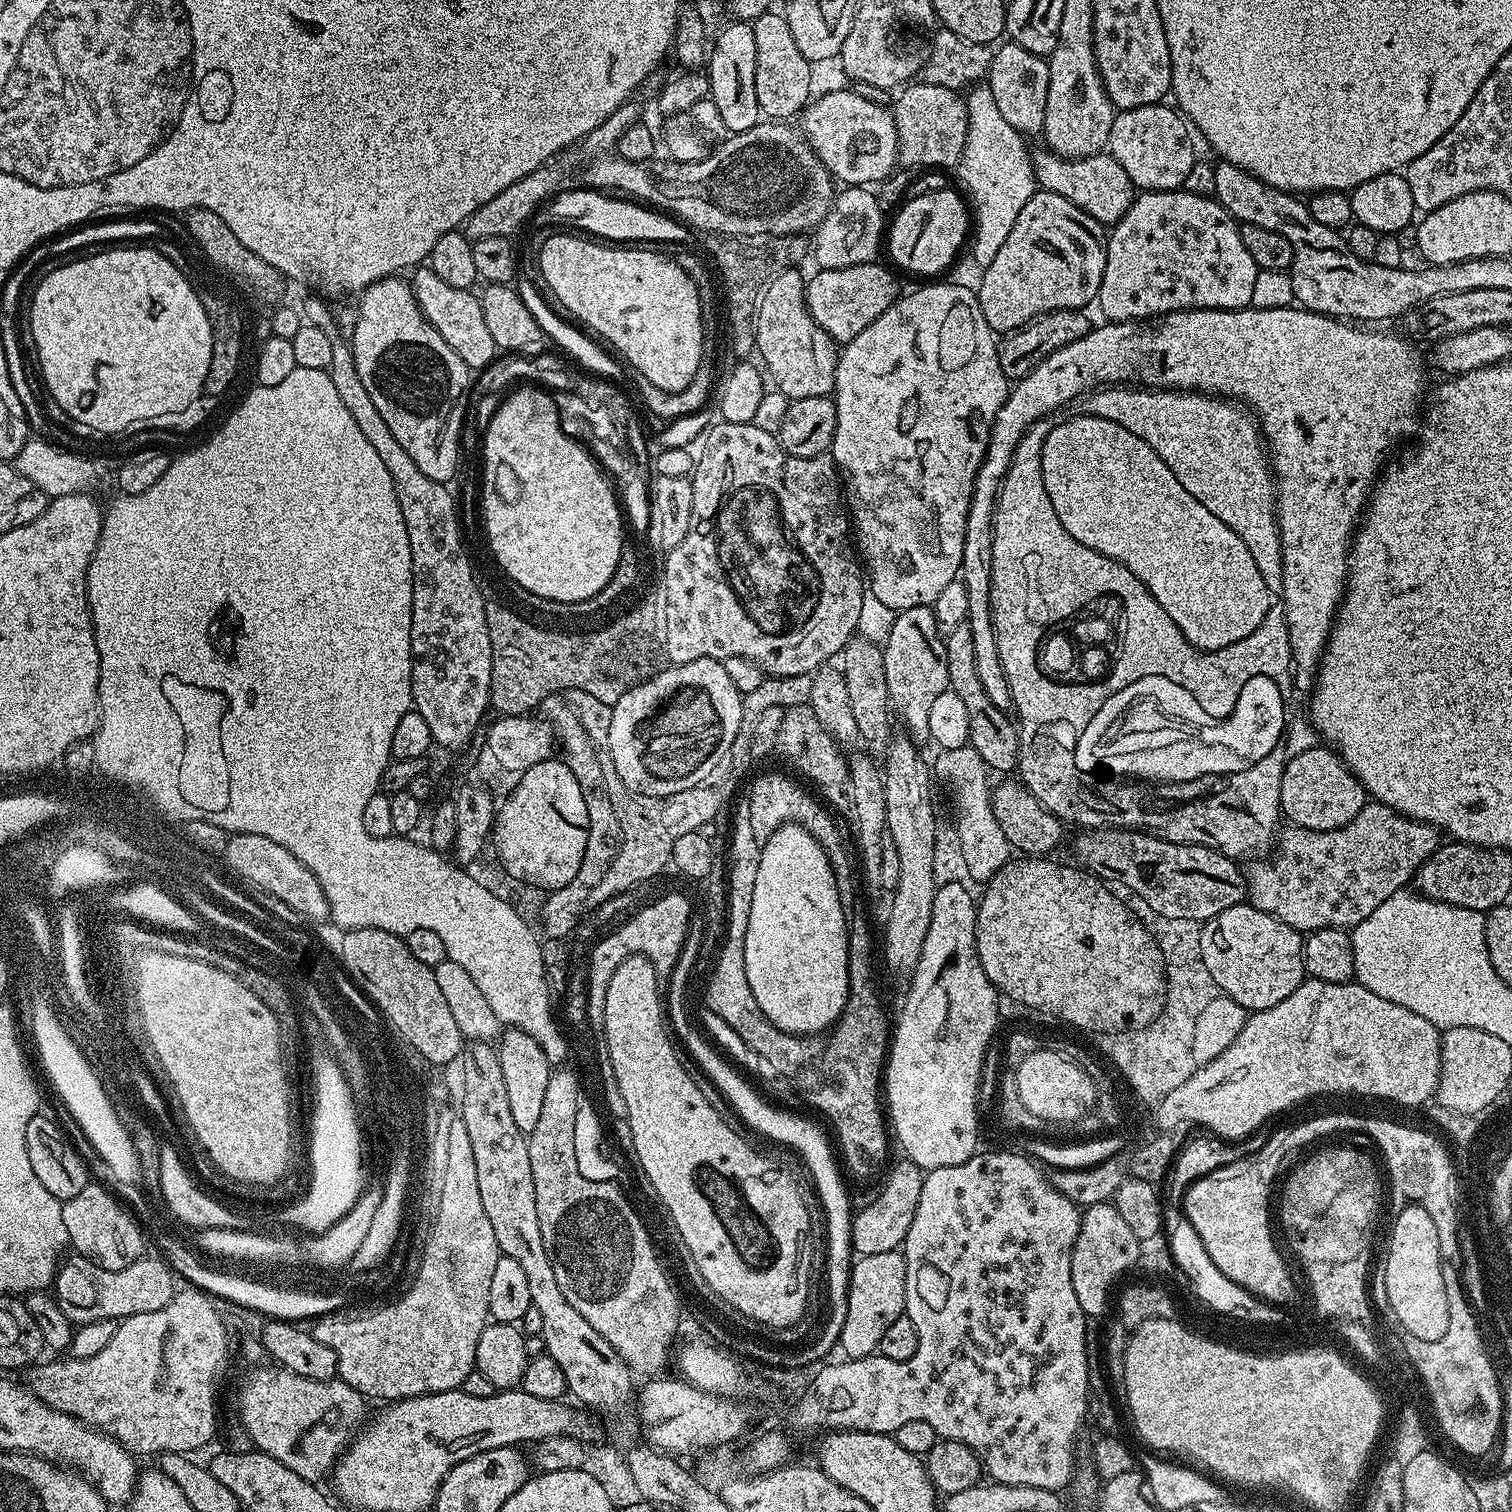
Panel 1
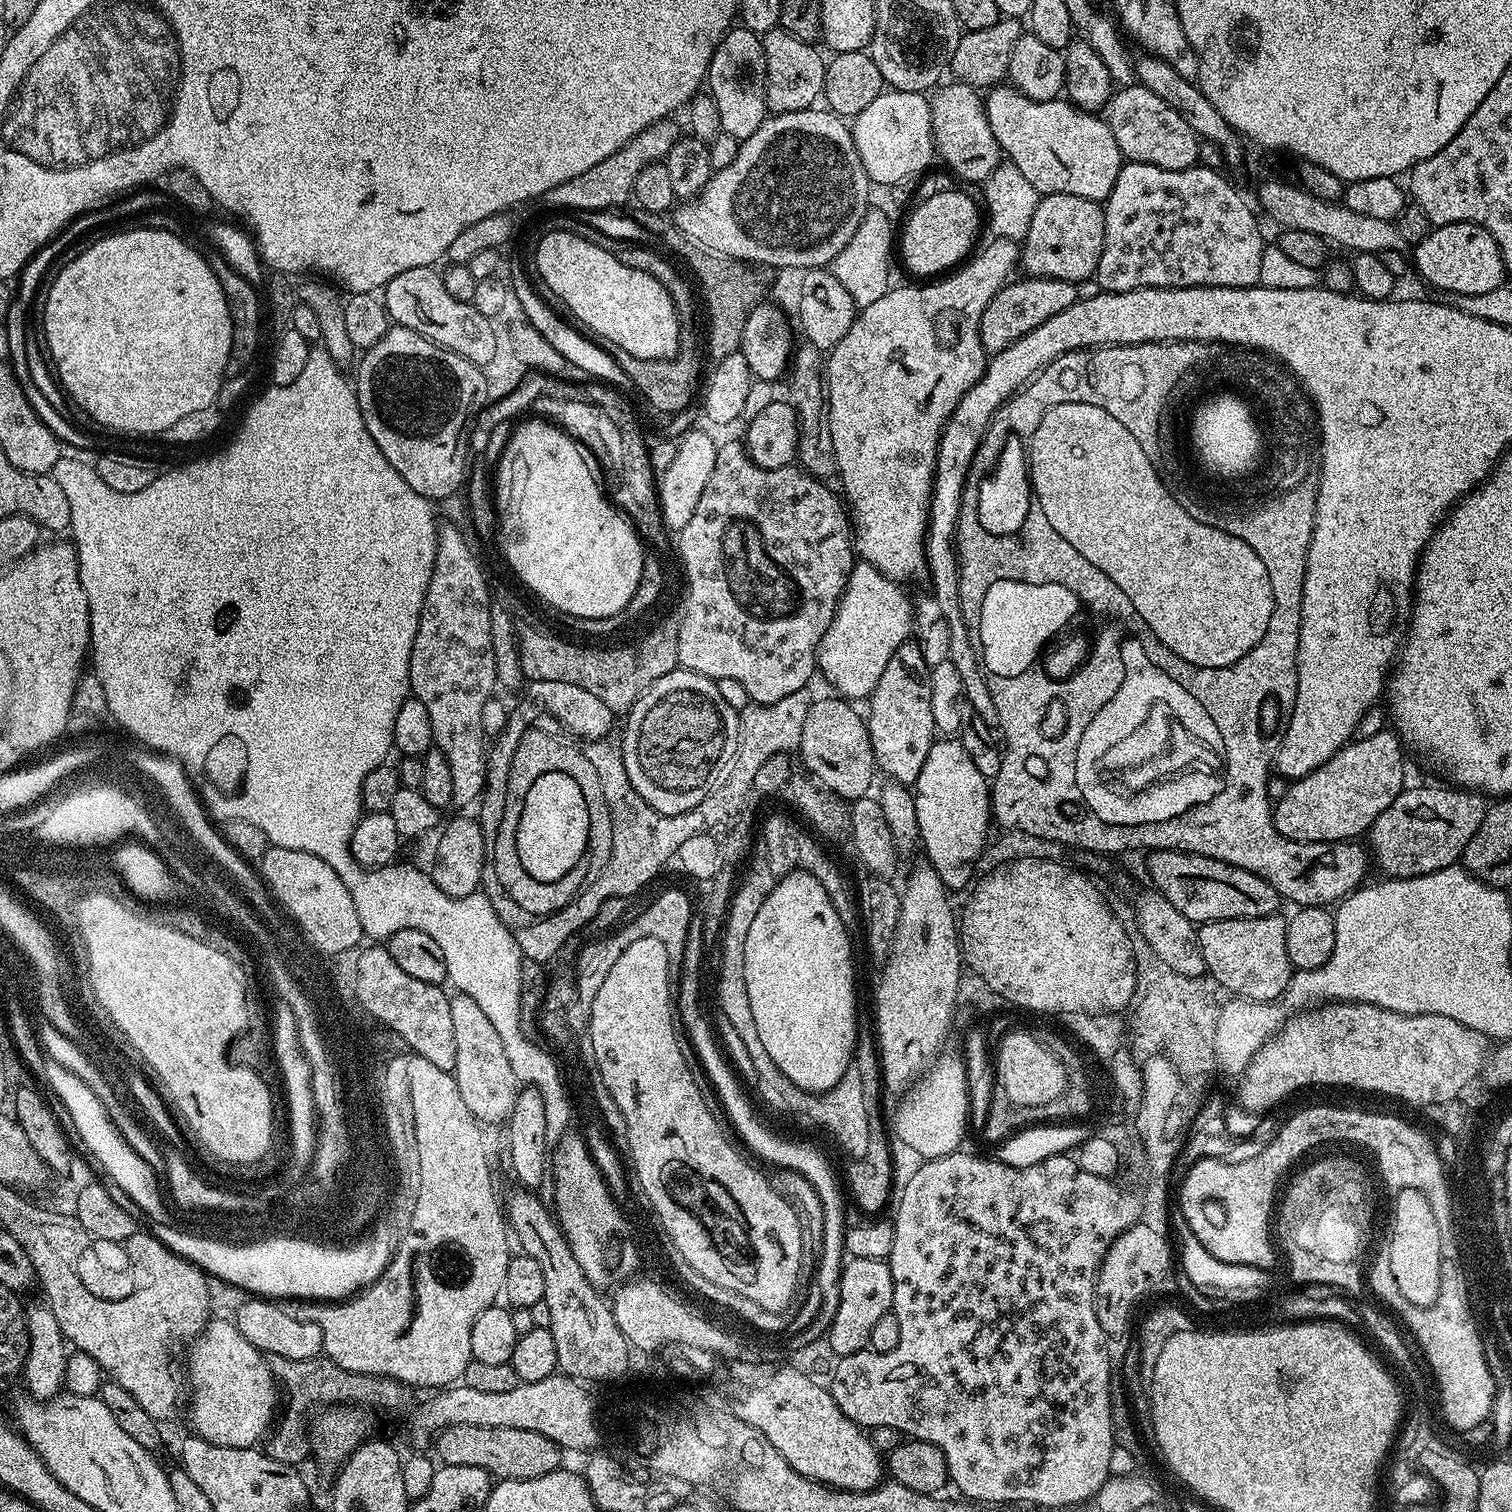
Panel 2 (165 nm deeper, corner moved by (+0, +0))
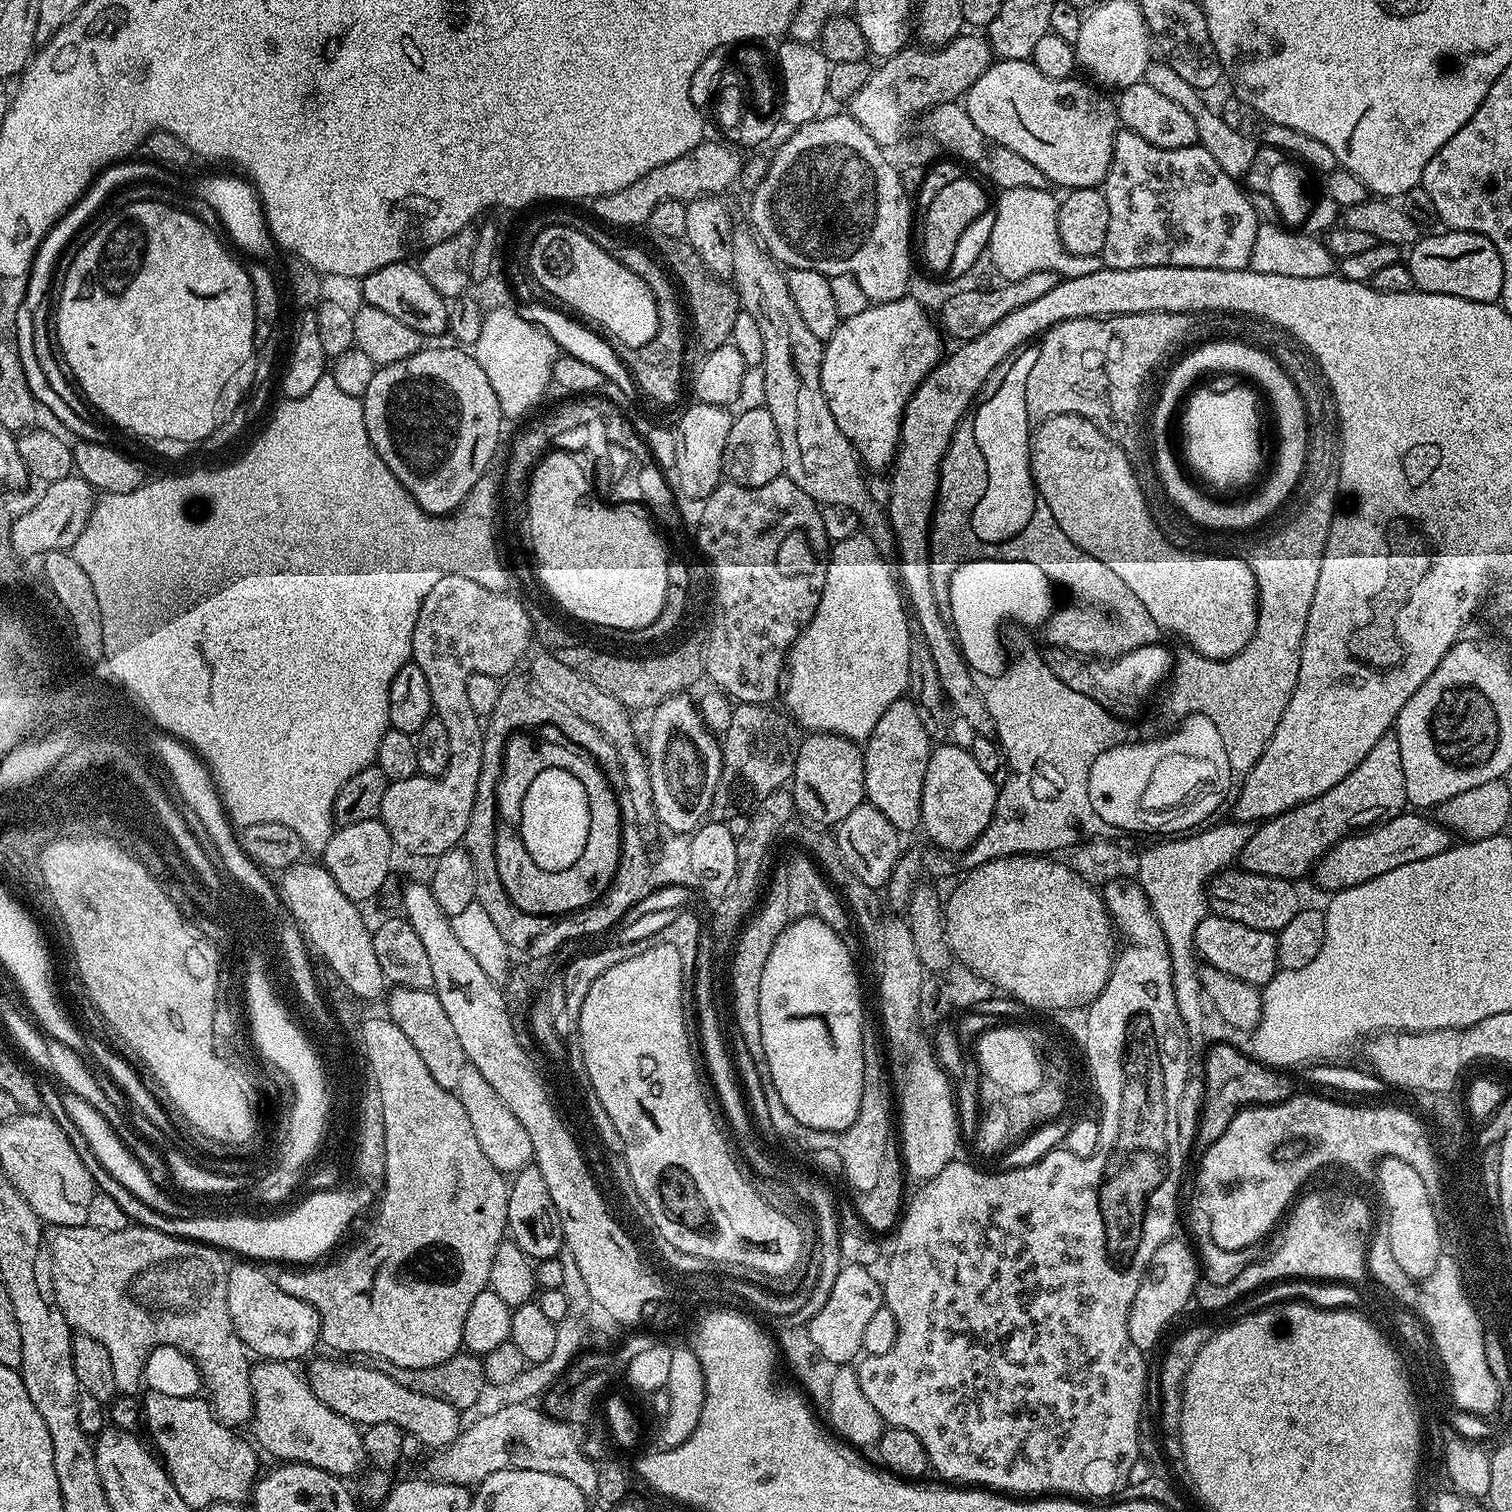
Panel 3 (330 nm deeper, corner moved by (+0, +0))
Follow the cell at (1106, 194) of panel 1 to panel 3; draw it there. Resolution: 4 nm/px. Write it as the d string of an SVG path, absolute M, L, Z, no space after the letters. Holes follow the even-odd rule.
M997 59L987 70L980 75L975 82L969 86L966 93L966 107L970 118L974 122L974 126L978 126L978 130L983 134L985 141L991 142L993 145L1005 148L1006 150L1014 150L1014 154L1022 154L1022 158L1027 158L1034 166L1038 166L1038 170L1042 170L1042 174L1046 174L1049 185L1064 188L1063 190L1071 190L1074 188L1100 188L1104 183L1106 174L1112 165L1112 151L1114 150L1114 142L1118 131L1118 108L1115 103L1112 104L1103 96L1099 87L1093 86L1091 83L1083 84L1077 78L1069 78L1067 80L1055 80L1054 78L1046 78L1046 74L1041 74L1036 67L1032 65L1031 60L1002 60Z

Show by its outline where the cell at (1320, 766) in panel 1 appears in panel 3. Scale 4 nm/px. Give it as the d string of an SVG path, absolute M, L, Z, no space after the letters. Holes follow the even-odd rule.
M1391 731L1380 739L1370 754L1366 754L1366 758L1362 758L1362 762L1358 762L1358 766L1354 766L1354 770L1350 770L1350 774L1346 774L1346 778L1342 778L1342 782L1338 782L1338 786L1330 786L1326 794L1263 821L1243 847L1239 867L1254 874L1299 881L1299 876L1307 872L1309 875L1317 860L1321 860L1345 836L1399 816L1407 804L1402 750L1398 750L1398 738L1395 731Z

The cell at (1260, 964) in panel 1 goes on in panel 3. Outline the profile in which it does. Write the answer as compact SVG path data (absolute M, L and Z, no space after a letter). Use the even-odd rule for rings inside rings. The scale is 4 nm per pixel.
M1208 914L1196 929L1195 951L1203 963L1226 974L1234 974L1234 978L1242 978L1242 982L1263 986L1270 983L1278 970L1276 937L1277 933L1254 930L1250 926L1242 926L1242 922Z

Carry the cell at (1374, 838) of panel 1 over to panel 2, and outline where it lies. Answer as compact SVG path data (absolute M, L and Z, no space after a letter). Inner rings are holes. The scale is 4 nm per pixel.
M1444 786L1448 788L1412 788L1405 787L1403 792L1378 814L1378 818L1366 833L1366 844L1370 849L1371 859L1384 871L1388 878L1401 880L1422 874L1434 874L1434 870L1451 868L1463 857L1470 838L1482 826L1482 818L1487 814L1490 804L1481 793L1475 790L1465 790L1459 786Z

